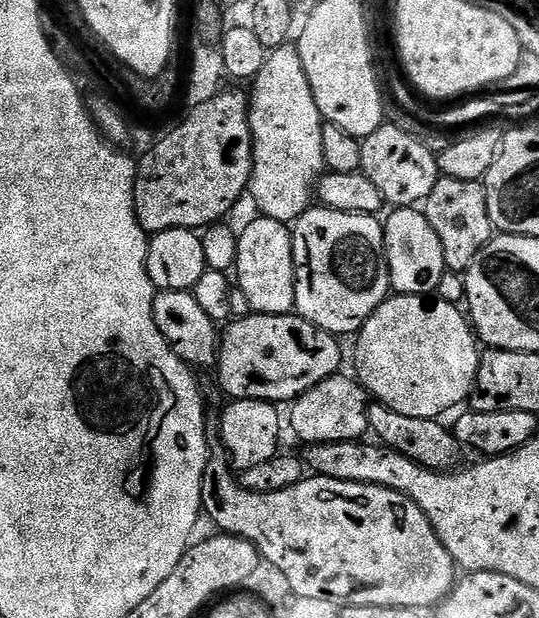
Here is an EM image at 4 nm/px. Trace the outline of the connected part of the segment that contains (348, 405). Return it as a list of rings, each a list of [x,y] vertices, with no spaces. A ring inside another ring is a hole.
[[[337,373],[302,393],[291,404],[292,431],[304,445],[360,441],[370,431],[369,406],[370,396],[363,386],[351,374]]]

